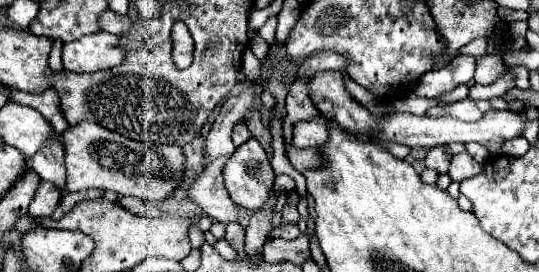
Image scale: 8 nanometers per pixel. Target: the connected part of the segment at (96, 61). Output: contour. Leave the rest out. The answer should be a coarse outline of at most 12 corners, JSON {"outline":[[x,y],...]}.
{"outline":[[98,31],[64,43],[62,65],[94,73],[124,61],[120,37]]}

